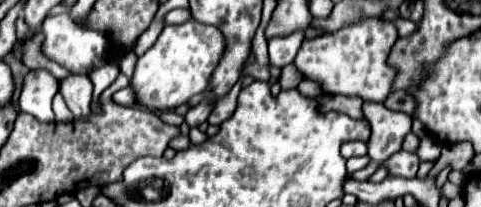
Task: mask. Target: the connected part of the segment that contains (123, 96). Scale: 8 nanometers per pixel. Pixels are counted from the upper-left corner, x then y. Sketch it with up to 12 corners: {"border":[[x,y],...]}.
{"border":[[130,86],[114,94],[114,102],[120,106],[136,106],[134,90]]}

